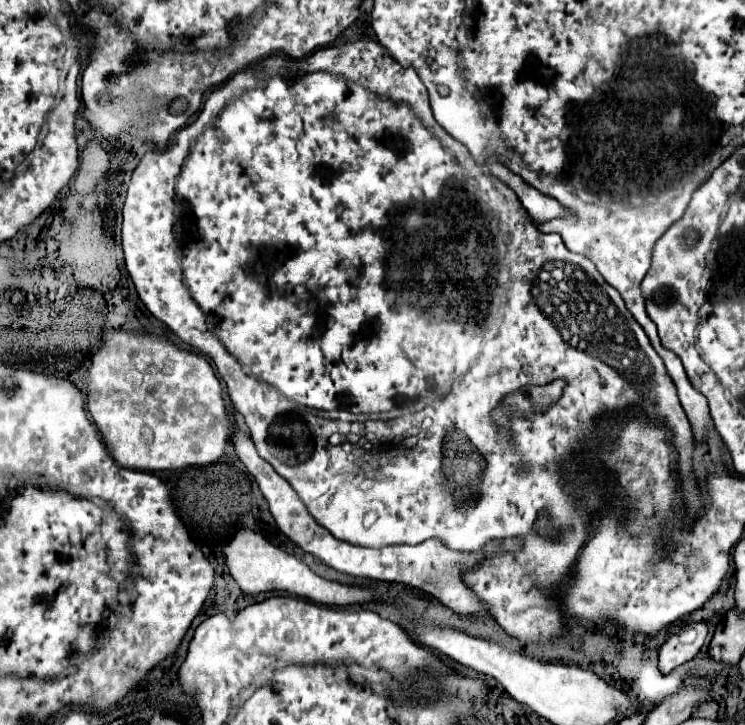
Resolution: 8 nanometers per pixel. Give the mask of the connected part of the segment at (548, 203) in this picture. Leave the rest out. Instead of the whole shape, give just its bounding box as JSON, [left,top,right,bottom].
[490,162,566,222]

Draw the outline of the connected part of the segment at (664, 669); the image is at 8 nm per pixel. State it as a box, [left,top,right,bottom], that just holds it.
[658,622,708,674]

